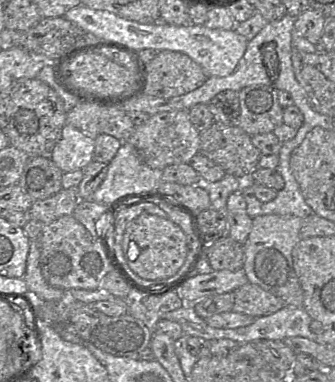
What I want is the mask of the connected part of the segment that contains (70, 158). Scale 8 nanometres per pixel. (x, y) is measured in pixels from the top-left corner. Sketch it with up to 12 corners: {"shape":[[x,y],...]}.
{"shape":[[66,123],[51,160],[63,173],[93,160],[94,140]]}

